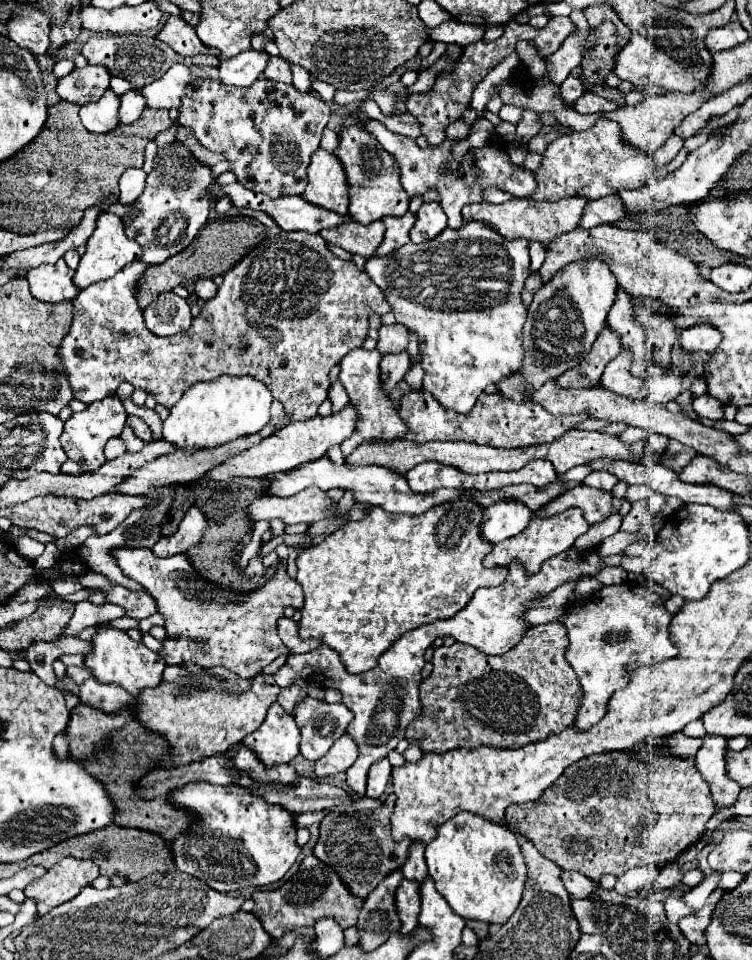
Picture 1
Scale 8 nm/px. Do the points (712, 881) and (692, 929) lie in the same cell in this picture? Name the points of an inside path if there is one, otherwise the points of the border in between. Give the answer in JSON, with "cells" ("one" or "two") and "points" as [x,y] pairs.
{"cells":"two","points":[[695,912],[700,911],[705,906],[705,903],[707,902],[707,899],[711,896],[711,893],[713,893],[715,889],[718,889],[719,886]]}

